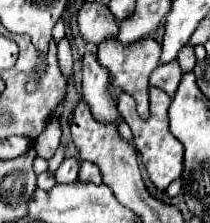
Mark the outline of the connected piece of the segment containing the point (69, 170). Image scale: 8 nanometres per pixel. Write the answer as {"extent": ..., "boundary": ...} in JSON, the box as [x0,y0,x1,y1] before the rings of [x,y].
{"extent":[56,158,80,184],"boundary":[[[64,158],[64,162],[56,170],[58,184],[70,184],[70,182],[74,182],[78,178],[78,170],[80,170],[80,162],[76,158]]]}

